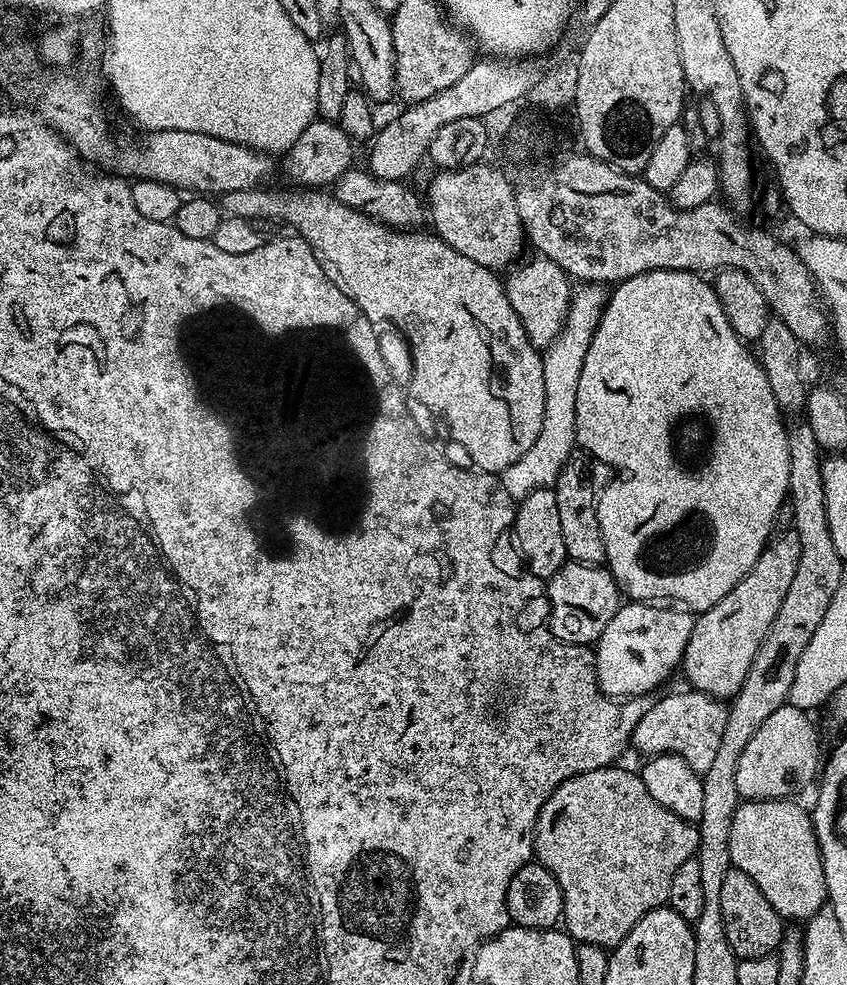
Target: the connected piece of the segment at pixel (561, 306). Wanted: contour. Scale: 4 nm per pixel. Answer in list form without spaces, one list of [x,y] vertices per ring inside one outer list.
[[[543,258],[535,259],[525,259],[517,263],[507,273],[504,290],[510,298],[510,306],[514,306],[514,314],[518,314],[520,324],[526,330],[528,341],[537,350],[544,350],[554,342],[563,329],[574,288],[570,283],[570,277],[554,262]]]

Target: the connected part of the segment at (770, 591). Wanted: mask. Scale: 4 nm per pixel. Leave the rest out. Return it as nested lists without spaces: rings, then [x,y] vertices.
[[[794,531],[781,532],[769,539],[764,545],[764,553],[746,578],[742,578],[742,582],[738,582],[738,586],[722,598],[722,602],[696,616],[696,625],[690,634],[690,642],[686,642],[682,661],[682,673],[695,691],[705,692],[721,702],[736,695],[778,614],[782,600],[786,598],[790,582],[797,573],[801,553],[798,534]]]

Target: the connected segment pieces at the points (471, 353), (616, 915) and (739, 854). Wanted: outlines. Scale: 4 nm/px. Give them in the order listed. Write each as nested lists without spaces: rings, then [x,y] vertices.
[[[257,186],[255,188],[247,188],[246,190],[234,190],[223,192],[219,195],[218,203],[221,209],[230,216],[242,217],[253,222],[261,222],[260,220],[285,220],[289,224],[291,231],[295,235],[300,236],[314,250],[314,254],[318,258],[318,262],[322,266],[322,270],[326,274],[326,278],[330,278],[330,282],[334,282],[334,286],[338,286],[338,290],[342,290],[342,294],[346,294],[346,298],[350,298],[360,307],[360,313],[366,319],[373,322],[379,320],[389,320],[396,328],[404,331],[404,336],[408,339],[408,348],[412,351],[412,392],[429,408],[432,412],[437,412],[444,419],[444,424],[448,427],[448,432],[464,447],[464,452],[473,460],[475,467],[481,472],[489,474],[501,474],[514,462],[518,462],[524,454],[525,448],[520,448],[520,444],[516,442],[514,430],[512,430],[512,410],[508,400],[504,398],[504,388],[500,384],[500,376],[496,372],[496,362],[494,362],[494,350],[492,350],[492,338],[488,334],[488,330],[480,324],[480,320],[468,310],[468,306],[462,302],[462,298],[468,298],[466,294],[470,292],[494,292],[494,298],[498,296],[496,288],[486,288],[486,286],[496,286],[499,279],[497,273],[486,266],[478,266],[478,262],[466,258],[466,254],[458,254],[458,250],[454,250],[454,246],[450,246],[446,241],[441,240],[439,236],[431,231],[425,230],[393,230],[386,224],[380,224],[374,218],[370,218],[366,213],[354,210],[350,206],[346,206],[342,202],[336,200],[335,195],[328,190],[292,190],[296,192],[267,192],[267,187]]]
[[[609,766],[590,770],[586,774],[578,774],[574,778],[562,781],[550,794],[550,798],[546,798],[536,819],[536,835],[534,837],[535,859],[542,867],[554,874],[554,878],[562,890],[562,902],[564,903],[562,924],[568,935],[577,945],[593,944],[605,950],[616,948],[622,942],[622,938],[626,938],[626,934],[630,934],[630,930],[634,930],[638,921],[646,914],[650,914],[650,910],[663,908],[667,905],[670,882],[674,879],[674,870],[678,870],[678,866],[682,866],[682,862],[693,859],[699,850],[697,825],[693,821],[678,818],[678,814],[666,810],[666,806],[658,806],[658,802],[654,802],[653,796],[650,795],[650,790],[646,790],[643,775],[636,773],[635,776],[634,773],[627,772],[626,769],[620,767]]]
[[[795,799],[787,800],[744,800],[740,802],[733,814],[733,825],[730,826],[730,858],[731,867],[742,870],[754,878],[754,886],[766,894],[766,902],[774,906],[774,910],[785,921],[807,920],[818,915],[825,907],[828,898],[826,874],[822,854],[818,846],[816,831],[812,825],[812,814],[807,807],[796,804]]]

